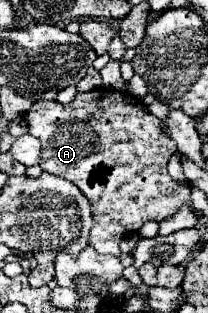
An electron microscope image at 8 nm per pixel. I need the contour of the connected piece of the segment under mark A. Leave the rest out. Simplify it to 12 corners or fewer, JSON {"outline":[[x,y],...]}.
{"outline":[[125,91],[35,101],[41,169],[89,199],[89,245],[191,203],[161,119]]}

